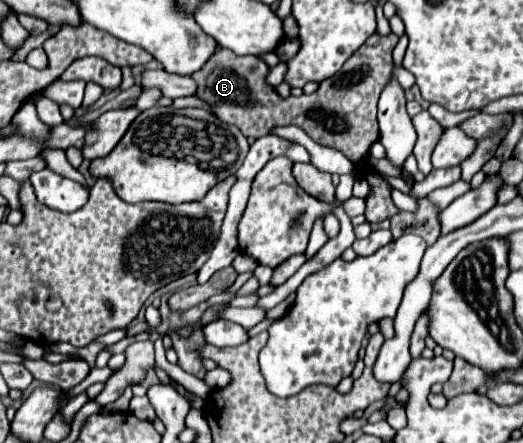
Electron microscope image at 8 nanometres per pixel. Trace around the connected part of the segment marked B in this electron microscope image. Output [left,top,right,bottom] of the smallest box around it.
[192,34,396,170]

